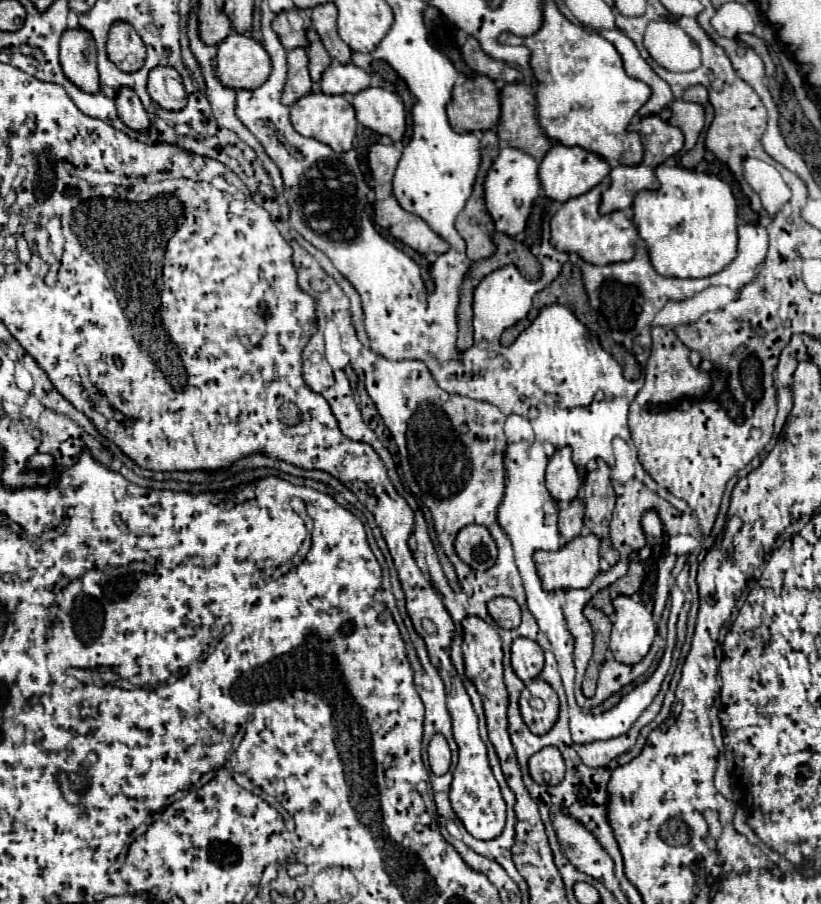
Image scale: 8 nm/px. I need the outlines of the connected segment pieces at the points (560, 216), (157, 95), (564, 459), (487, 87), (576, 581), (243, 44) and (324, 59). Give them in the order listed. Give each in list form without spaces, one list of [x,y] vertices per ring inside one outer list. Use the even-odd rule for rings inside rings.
[[[604,183],[580,197],[566,201],[560,207],[560,211],[550,221],[550,231],[552,231],[550,243],[558,251],[578,253],[586,263],[594,263],[594,265],[610,265],[610,263],[630,261],[634,257],[634,239],[638,235],[636,227],[632,225],[632,221],[628,221],[624,217],[622,211],[616,211],[610,215],[598,213],[602,189],[604,189]]]
[[[156,67],[150,71],[150,77],[148,77],[148,93],[150,97],[166,111],[182,111],[186,107],[186,99],[184,101],[174,101],[168,97],[166,93],[166,87],[164,87],[164,81],[172,77],[176,81],[182,81],[180,75],[172,69],[172,67]]]
[[[568,447],[558,449],[546,467],[546,489],[558,503],[570,503],[576,499],[580,481],[578,471],[572,463],[572,451]]]
[[[474,75],[466,79],[462,85],[456,85],[452,91],[452,99],[448,103],[448,119],[456,133],[464,131],[486,131],[498,123],[500,117],[500,101],[498,101],[498,87],[492,79],[484,75]]]
[[[586,535],[586,537],[576,537],[574,541],[566,543],[558,551],[536,551],[534,561],[536,561],[536,569],[538,569],[544,591],[586,589],[594,581],[594,577],[600,573],[598,547],[600,547],[600,539],[596,535]]]
[[[230,33],[216,53],[216,75],[230,89],[258,89],[270,75],[270,59],[262,43]]]
[[[312,27],[306,31],[306,37],[308,37],[308,41],[310,41],[310,45],[308,45],[308,49],[306,49],[308,59],[310,59],[310,63],[308,63],[310,77],[312,77],[312,81],[320,81],[322,71],[330,65],[330,55],[328,55],[328,51],[324,49],[318,33],[316,33]]]

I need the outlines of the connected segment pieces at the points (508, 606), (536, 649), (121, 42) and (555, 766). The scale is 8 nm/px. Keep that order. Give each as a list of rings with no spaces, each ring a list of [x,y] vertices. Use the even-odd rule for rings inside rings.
[[[494,597],[488,603],[488,613],[502,629],[516,629],[520,625],[520,607],[514,599]]]
[[[518,637],[512,643],[512,669],[524,681],[532,681],[544,667],[544,653],[540,645],[532,639]]]
[[[116,23],[110,29],[108,59],[124,73],[134,73],[144,65],[146,49],[132,25]]]
[[[544,747],[528,761],[530,775],[536,783],[558,785],[564,779],[564,761],[558,747]]]

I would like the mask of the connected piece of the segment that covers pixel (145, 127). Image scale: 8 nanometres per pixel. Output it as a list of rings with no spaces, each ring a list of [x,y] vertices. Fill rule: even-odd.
[[[124,87],[124,89],[118,91],[118,95],[116,95],[116,107],[118,107],[118,117],[120,117],[120,121],[126,127],[130,127],[132,131],[140,131],[140,133],[148,133],[150,131],[152,121],[146,115],[146,111],[144,111],[138,95],[132,89]]]

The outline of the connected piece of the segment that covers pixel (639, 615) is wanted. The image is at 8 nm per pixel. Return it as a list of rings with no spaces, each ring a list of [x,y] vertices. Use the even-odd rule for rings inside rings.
[[[620,595],[612,601],[616,619],[610,635],[610,651],[618,663],[636,665],[640,663],[656,637],[656,625],[652,613],[634,599]]]

